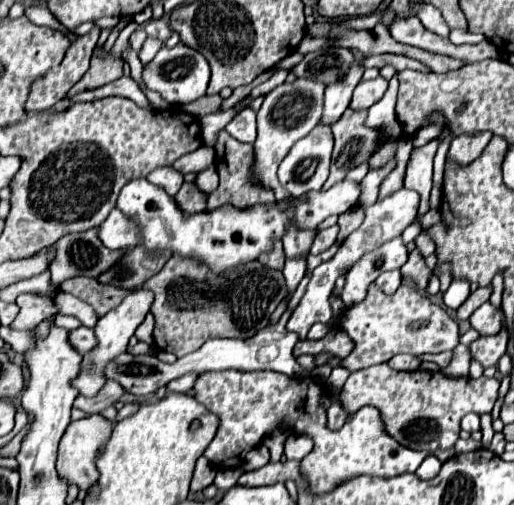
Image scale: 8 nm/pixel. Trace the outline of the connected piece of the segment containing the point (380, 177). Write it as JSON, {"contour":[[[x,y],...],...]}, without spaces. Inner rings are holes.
{"contour":[[[395,158],[389,160],[385,166],[381,168],[375,168],[375,170],[369,170],[369,174],[361,180],[361,206],[367,206],[367,204],[373,204],[377,200],[377,194],[379,194],[379,186],[381,182],[387,178],[387,174],[395,168]]]}

